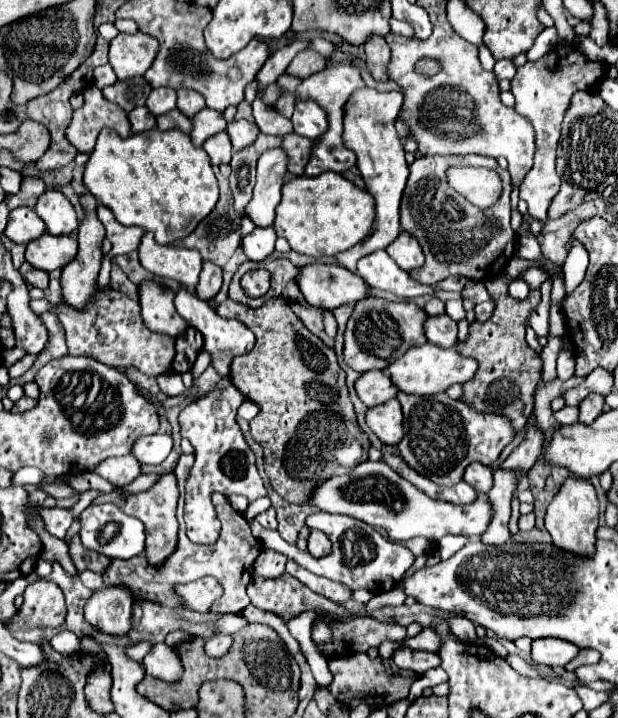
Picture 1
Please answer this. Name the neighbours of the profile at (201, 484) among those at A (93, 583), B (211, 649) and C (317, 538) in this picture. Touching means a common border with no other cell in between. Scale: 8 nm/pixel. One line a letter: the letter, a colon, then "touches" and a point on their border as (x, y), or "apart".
A: apart
B: apart
C: apart

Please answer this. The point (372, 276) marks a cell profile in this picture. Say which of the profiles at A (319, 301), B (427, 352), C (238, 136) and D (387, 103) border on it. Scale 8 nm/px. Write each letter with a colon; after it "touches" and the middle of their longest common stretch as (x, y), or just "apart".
A: touches (362, 279)
B: apart
C: apart
D: touches (367, 255)

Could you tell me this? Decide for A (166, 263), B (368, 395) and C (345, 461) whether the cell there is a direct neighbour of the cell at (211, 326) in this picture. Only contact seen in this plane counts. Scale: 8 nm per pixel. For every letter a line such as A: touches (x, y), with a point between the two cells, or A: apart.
A: touches (187, 287)
B: apart
C: touches (245, 326)

